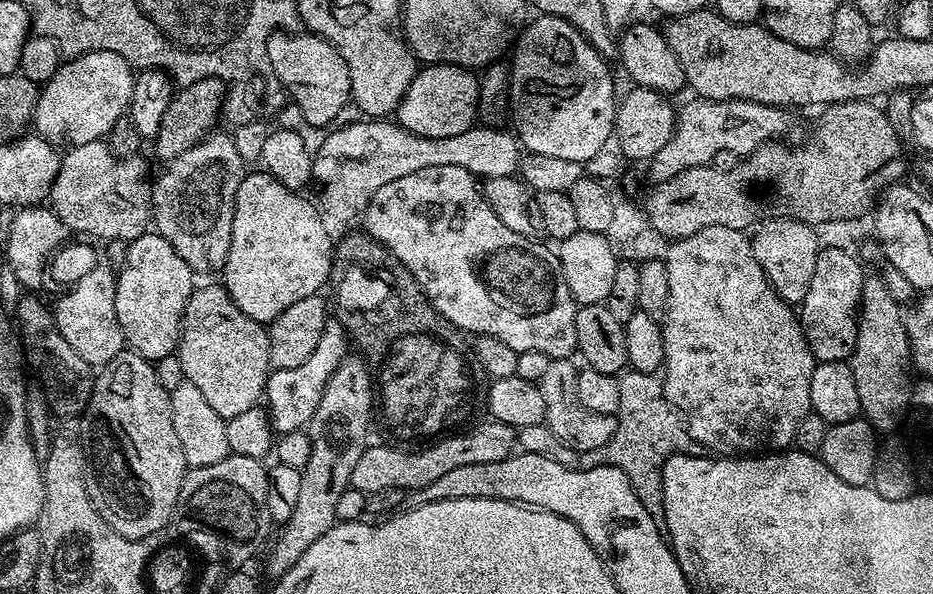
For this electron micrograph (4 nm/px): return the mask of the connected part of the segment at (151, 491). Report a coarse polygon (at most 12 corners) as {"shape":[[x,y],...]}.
{"shape":[[155,363],[95,373],[78,436],[94,510],[131,540],[176,514],[186,465]]}

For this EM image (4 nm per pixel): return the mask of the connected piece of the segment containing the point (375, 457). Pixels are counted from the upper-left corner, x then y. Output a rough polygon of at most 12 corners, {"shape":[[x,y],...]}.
{"shape":[[493,418],[418,452],[364,449],[350,487],[417,492],[458,466],[502,462],[517,429]]}

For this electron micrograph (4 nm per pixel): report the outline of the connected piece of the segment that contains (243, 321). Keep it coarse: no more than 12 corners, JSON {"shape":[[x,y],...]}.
{"shape":[[219,283],[186,302],[184,378],[228,421],[261,403],[267,327]]}

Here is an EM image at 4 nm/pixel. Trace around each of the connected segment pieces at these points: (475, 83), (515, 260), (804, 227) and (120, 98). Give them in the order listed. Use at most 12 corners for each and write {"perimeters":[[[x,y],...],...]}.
{"perimeters":[[[421,67],[394,116],[426,138],[477,123],[479,79]],[[430,166],[363,231],[461,333],[576,352],[560,257]],[[776,216],[751,233],[754,258],[787,304],[804,303],[822,241]],[[110,50],[61,63],[35,131],[57,146],[104,140],[128,111],[132,65]]]}

